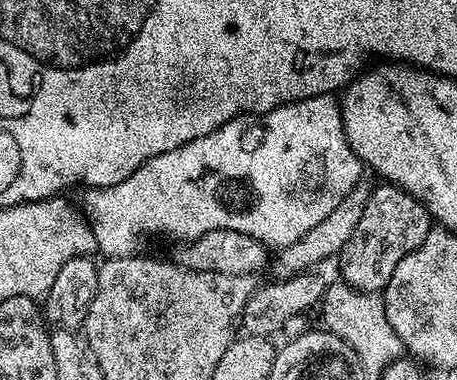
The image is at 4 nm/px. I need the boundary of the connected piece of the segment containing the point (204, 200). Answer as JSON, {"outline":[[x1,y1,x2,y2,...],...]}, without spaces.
{"outline":[[334,95,314,96,304,100,294,100,292,104,282,104,280,108,274,108,268,112,258,114,244,114,235,120,229,121,225,126,221,126,213,134,205,134,205,138,197,138,177,150,169,150,165,154,157,154,157,158,149,158,125,182,117,182,117,186,105,186,104,188,87,188,84,191,81,211,83,217,89,222,93,230,96,249,104,257,125,256,132,251,138,236,143,236,146,232,160,232,163,236,172,236,175,242,186,242,201,238,209,230,237,230,241,234,249,234,257,242,261,242,268,249,278,250,297,242,297,238,305,238,317,222,322,222,324,218,329,218,337,206,349,194,349,190,355,188,355,183,364,175,364,165,359,163,357,154,349,146,345,138,343,129,343,109,340,101]]}

